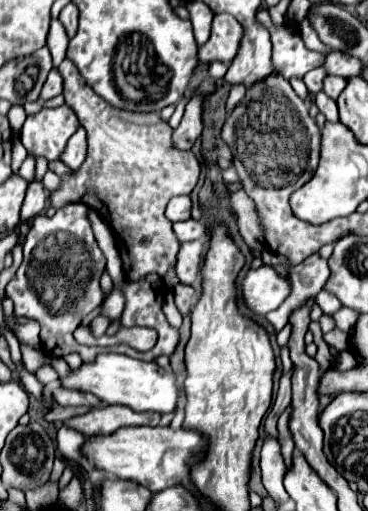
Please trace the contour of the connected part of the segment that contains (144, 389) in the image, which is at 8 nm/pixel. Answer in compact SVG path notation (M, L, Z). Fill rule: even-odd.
M101 353L93 363L83 363L83 367L73 369L65 379L61 379L61 385L77 391L89 391L109 405L127 405L135 411L175 413L179 401L177 375L173 371L165 371L157 363L145 363L117 353Z

